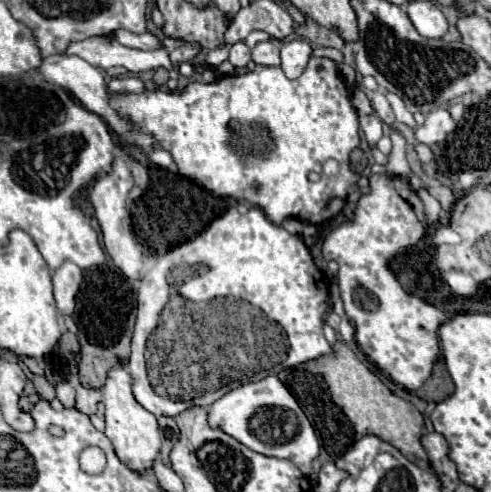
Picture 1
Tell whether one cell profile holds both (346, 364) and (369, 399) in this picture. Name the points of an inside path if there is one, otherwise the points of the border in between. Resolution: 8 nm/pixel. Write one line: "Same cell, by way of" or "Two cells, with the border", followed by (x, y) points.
Same cell, by way of (358, 384)

